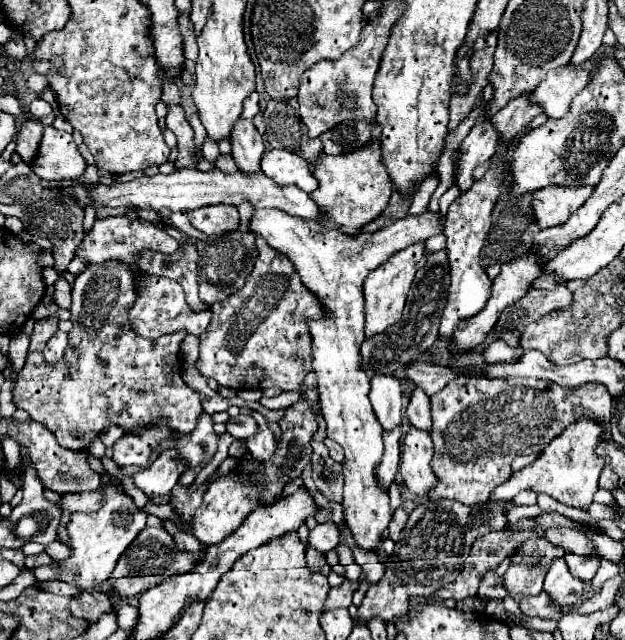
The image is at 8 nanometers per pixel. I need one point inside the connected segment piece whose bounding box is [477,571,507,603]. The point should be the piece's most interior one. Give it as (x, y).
(491, 587)

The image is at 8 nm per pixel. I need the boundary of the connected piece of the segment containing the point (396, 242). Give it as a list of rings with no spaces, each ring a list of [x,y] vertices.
[[[253,209],[249,219],[249,231],[261,235],[275,251],[283,253],[295,267],[301,283],[317,297],[323,317],[307,319],[311,335],[311,359],[313,373],[317,375],[321,413],[327,423],[327,437],[339,443],[345,451],[343,461],[343,513],[345,523],[351,529],[355,545],[365,551],[379,551],[383,531],[391,521],[389,495],[379,489],[375,481],[375,465],[383,455],[383,427],[379,425],[371,403],[369,403],[369,377],[361,369],[361,343],[363,333],[363,281],[393,253],[407,249],[413,243],[425,241],[433,235],[443,233],[439,215],[425,211],[417,217],[405,217],[393,221],[375,233],[361,233],[359,237],[339,237],[339,233],[319,233],[315,221],[291,217],[279,209]]]

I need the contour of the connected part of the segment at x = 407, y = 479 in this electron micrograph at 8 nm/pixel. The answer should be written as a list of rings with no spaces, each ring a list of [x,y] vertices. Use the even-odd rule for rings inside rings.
[[[411,427],[401,447],[399,475],[405,487],[417,497],[427,497],[427,493],[437,485],[437,477],[431,469],[431,457],[433,457],[431,435]]]

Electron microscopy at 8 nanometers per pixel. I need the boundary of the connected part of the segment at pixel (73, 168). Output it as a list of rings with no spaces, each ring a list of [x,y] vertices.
[[[45,127],[31,169],[41,179],[77,179],[83,175],[87,161],[79,155],[73,137],[55,127]]]

